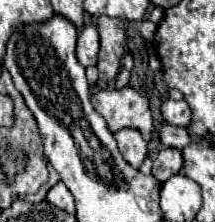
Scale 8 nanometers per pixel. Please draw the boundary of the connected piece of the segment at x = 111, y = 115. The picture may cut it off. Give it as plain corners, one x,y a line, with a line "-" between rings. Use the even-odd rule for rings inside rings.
104,89
92,95
94,109
106,119
112,133
130,127
138,129
146,141
152,139
154,121
150,115
148,99
142,97
136,89

